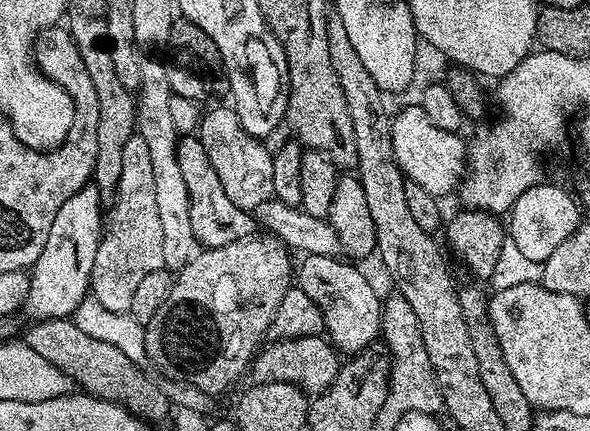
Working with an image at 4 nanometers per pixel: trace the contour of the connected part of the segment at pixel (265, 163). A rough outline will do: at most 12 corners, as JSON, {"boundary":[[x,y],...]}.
{"boundary":[[235,109],[201,116],[198,136],[230,203],[274,197],[273,154]]}

